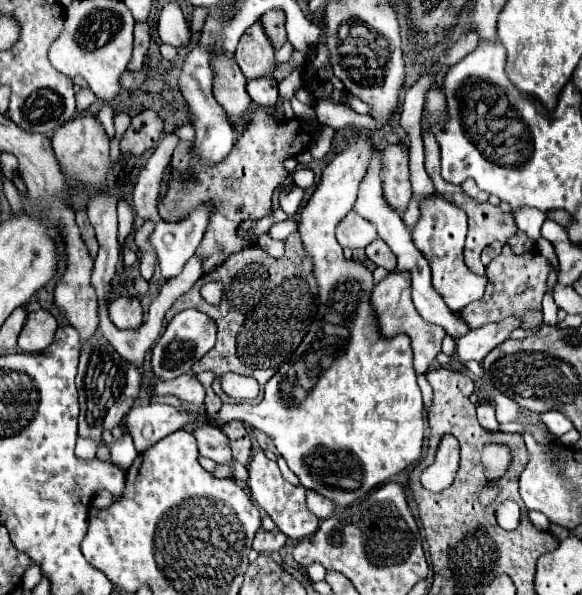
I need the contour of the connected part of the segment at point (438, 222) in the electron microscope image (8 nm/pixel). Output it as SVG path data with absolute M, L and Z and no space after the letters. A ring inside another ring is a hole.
M438 195L422 201L420 211L422 211L422 215L412 229L412 237L416 239L416 247L420 247L420 251L424 251L424 257L430 263L432 285L444 297L448 307L458 313L468 303L482 299L486 283L488 283L486 277L474 275L464 263L464 239L466 239L466 231L468 231L466 215L464 215L464 211L460 211L458 207L452 207L452 203L448 203L446 199L438 197Z

